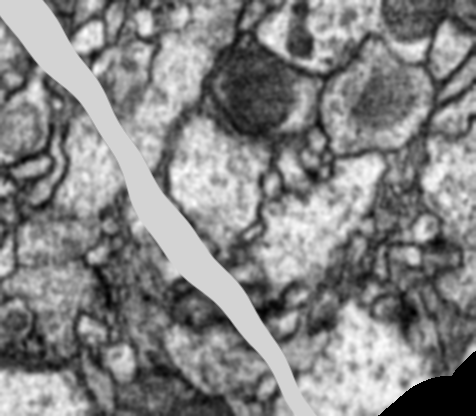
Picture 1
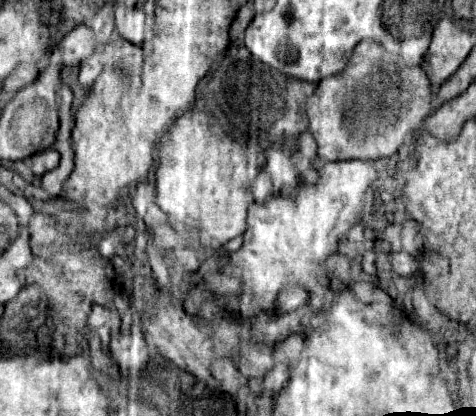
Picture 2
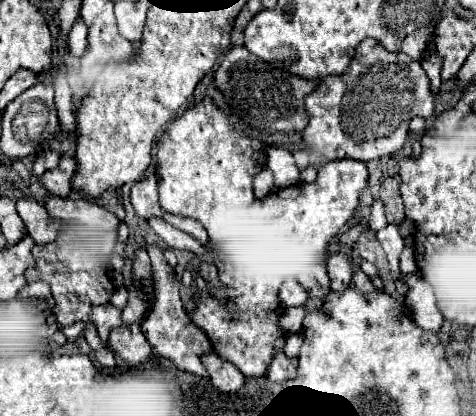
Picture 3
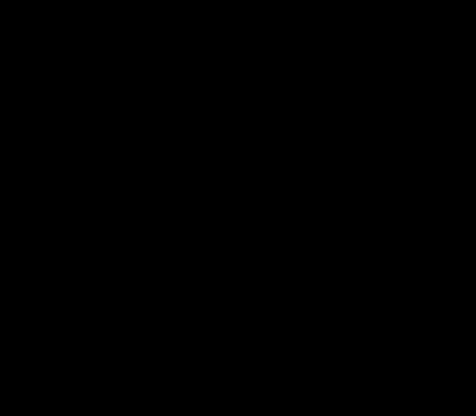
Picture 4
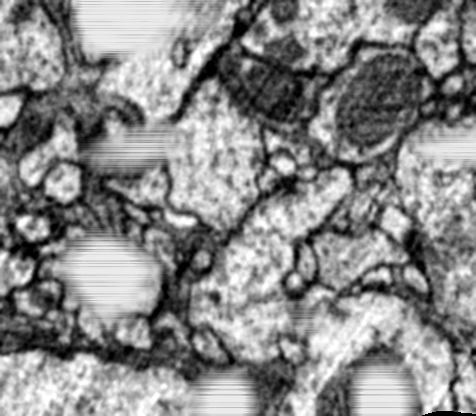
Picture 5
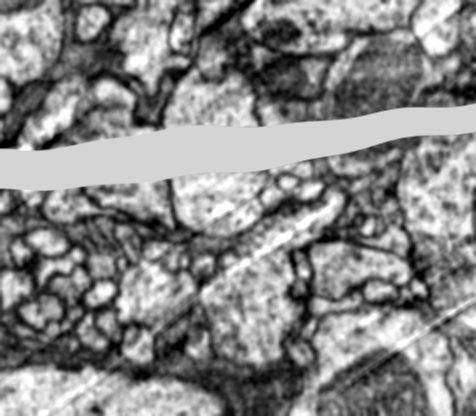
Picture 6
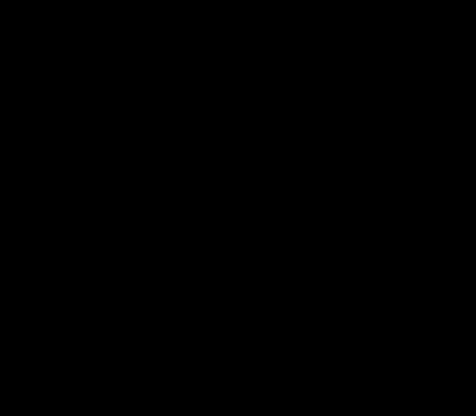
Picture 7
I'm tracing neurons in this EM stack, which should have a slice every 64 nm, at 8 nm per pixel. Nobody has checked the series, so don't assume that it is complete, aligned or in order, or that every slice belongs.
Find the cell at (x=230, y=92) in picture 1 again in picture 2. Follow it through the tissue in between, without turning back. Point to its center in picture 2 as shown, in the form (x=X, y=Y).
(x=258, y=102)

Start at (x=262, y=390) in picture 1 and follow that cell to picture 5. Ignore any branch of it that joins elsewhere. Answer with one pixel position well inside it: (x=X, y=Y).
(x=293, y=353)

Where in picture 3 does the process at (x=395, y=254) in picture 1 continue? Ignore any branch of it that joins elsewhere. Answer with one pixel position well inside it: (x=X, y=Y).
(x=407, y=262)

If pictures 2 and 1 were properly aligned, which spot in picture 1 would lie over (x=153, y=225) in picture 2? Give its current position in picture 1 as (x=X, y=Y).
(x=138, y=235)

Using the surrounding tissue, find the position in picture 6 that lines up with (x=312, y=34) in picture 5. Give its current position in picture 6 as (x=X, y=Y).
(x=310, y=18)

